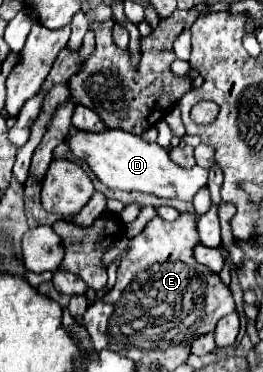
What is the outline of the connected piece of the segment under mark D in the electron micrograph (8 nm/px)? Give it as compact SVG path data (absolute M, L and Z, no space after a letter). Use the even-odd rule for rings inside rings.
M74 130L74 132L66 134L64 142L70 146L70 152L76 158L88 162L90 170L108 188L140 190L140 192L150 192L150 194L166 196L166 198L192 200L194 194L208 182L206 168L194 166L190 170L184 170L170 160L170 156L164 148L160 148L158 144L146 144L140 136L128 134L124 130L104 130L104 132L96 132L96 134L84 132L84 130Z

